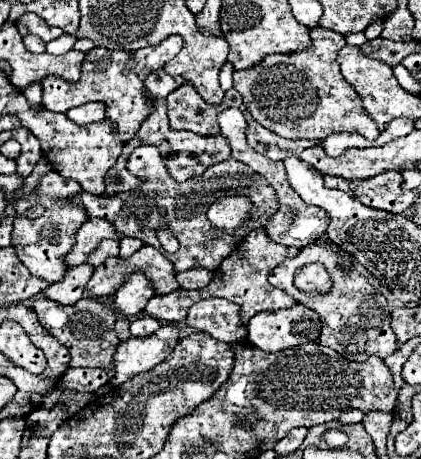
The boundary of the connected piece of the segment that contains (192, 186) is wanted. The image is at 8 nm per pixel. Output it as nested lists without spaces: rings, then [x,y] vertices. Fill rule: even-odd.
[[[144,145],[144,147],[136,147],[132,151],[132,155],[128,157],[128,171],[138,175],[143,181],[142,187],[128,191],[128,193],[118,193],[114,197],[110,195],[90,195],[86,191],[70,197],[68,203],[72,205],[82,205],[88,217],[100,217],[106,219],[110,223],[114,223],[114,227],[118,229],[118,233],[126,235],[126,237],[136,237],[140,239],[144,245],[152,245],[160,251],[162,245],[158,243],[156,231],[158,229],[168,229],[180,243],[180,249],[176,253],[166,253],[164,257],[170,259],[174,263],[176,273],[180,271],[188,271],[188,269],[198,269],[204,267],[208,271],[214,271],[224,257],[230,255],[230,251],[236,247],[236,243],[240,243],[242,237],[246,237],[250,231],[256,227],[262,227],[268,223],[270,218],[278,210],[278,200],[272,187],[266,185],[266,179],[262,179],[258,173],[254,173],[248,165],[234,161],[234,159],[226,159],[222,163],[212,165],[210,169],[194,178],[190,178],[184,182],[174,181],[172,177],[168,177],[168,172],[164,161],[160,156],[160,152],[156,147]],[[222,195],[250,195],[252,197],[253,208],[251,210],[251,219],[240,227],[240,231],[236,235],[230,235],[226,239],[224,233],[220,233],[218,229],[214,229],[210,225],[210,221],[206,219],[206,209],[212,205],[214,199],[222,197]],[[166,207],[166,215],[160,215],[158,209]]]

